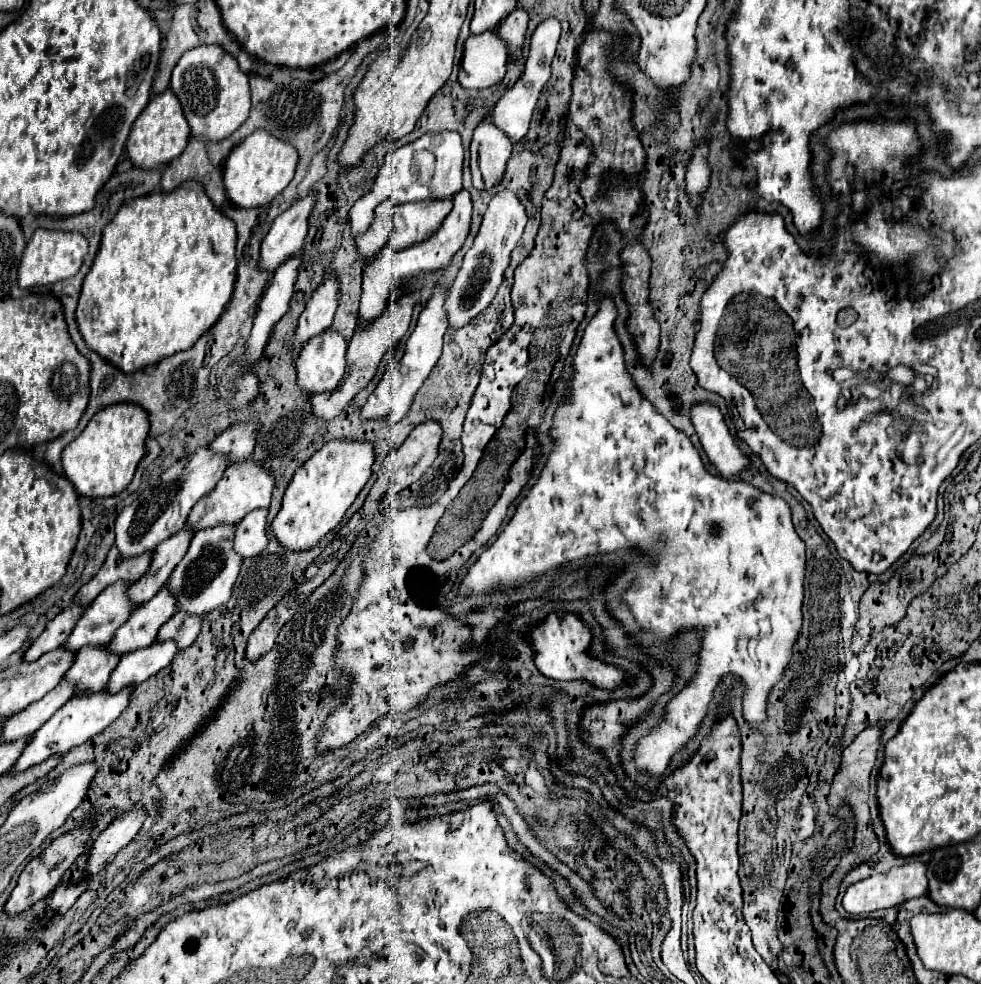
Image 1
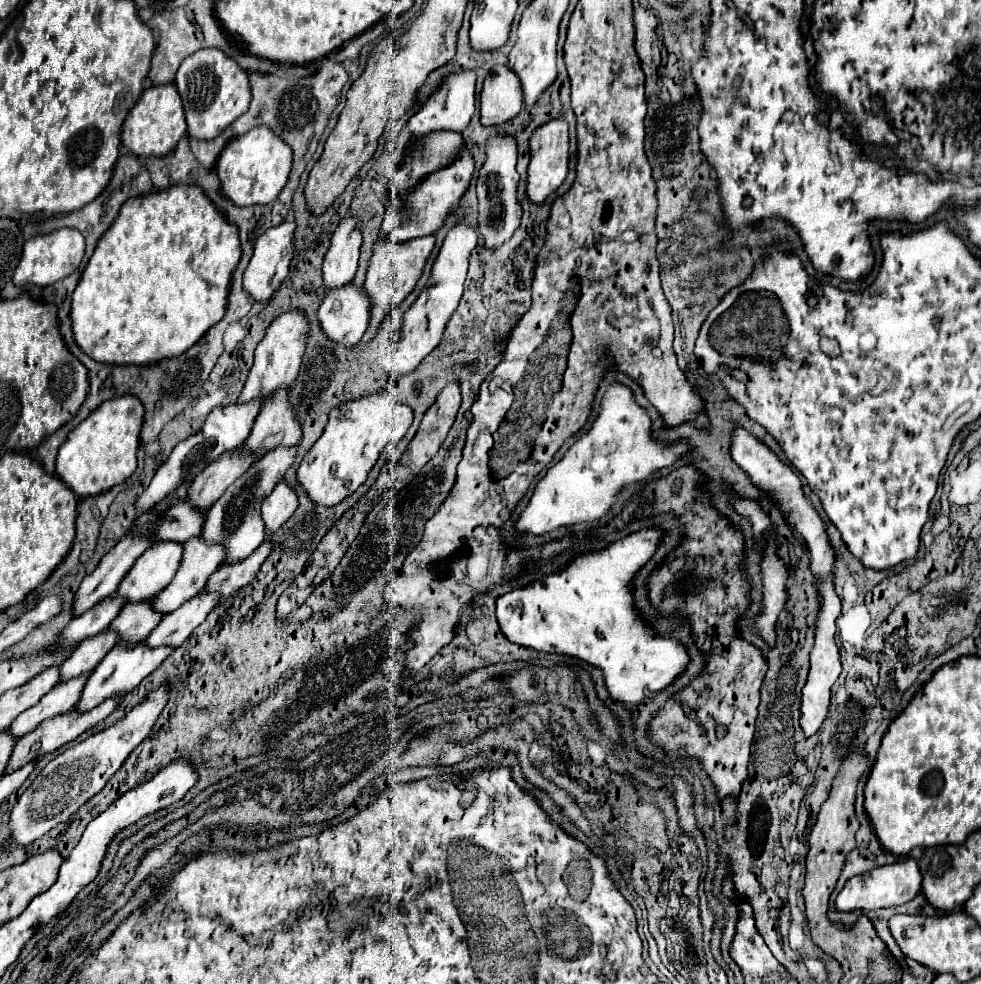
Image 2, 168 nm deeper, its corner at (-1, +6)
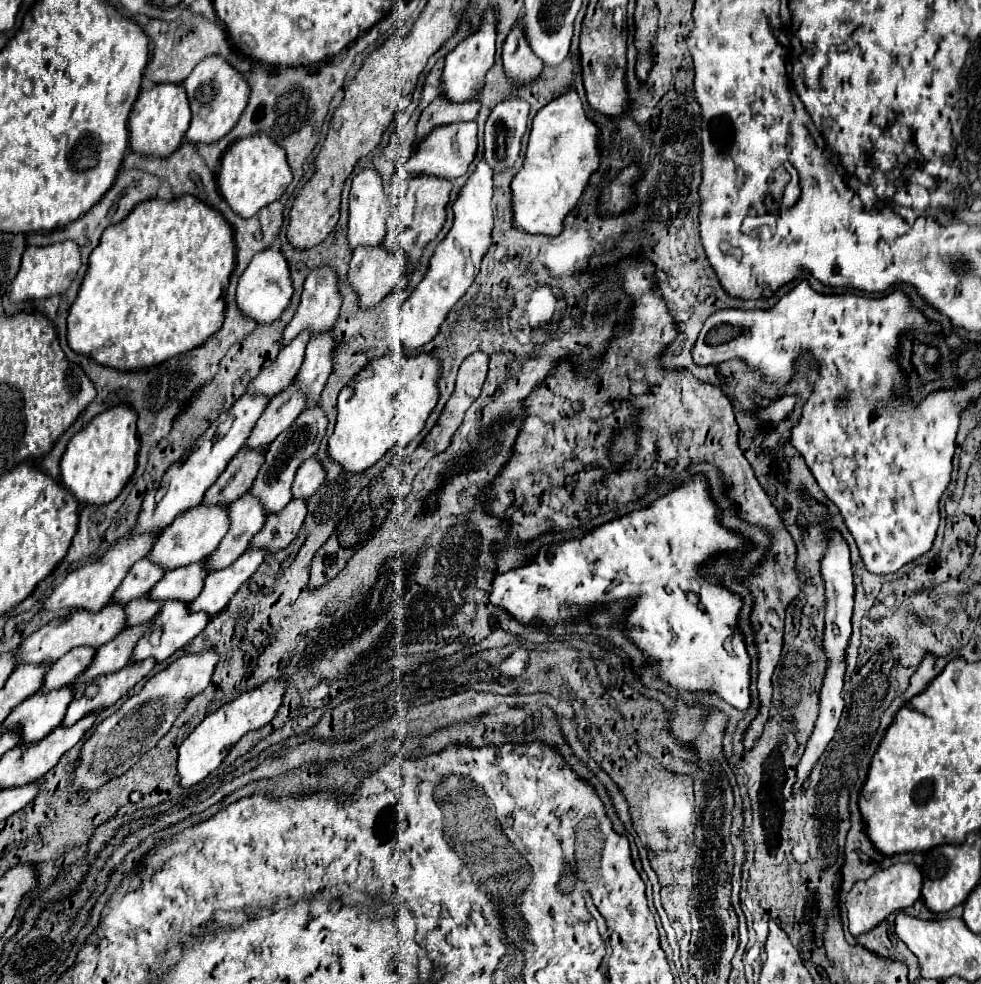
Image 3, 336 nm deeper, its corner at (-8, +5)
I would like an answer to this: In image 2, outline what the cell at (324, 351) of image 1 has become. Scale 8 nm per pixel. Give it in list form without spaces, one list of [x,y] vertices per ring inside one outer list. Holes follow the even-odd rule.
[[[353,283],[331,289],[317,313],[323,331],[333,341],[351,347],[369,327],[369,295]]]

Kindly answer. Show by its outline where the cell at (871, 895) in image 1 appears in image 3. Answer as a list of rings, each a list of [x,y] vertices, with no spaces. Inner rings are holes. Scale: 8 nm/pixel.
[[[894,864],[886,870],[878,870],[868,880],[856,882],[846,896],[846,910],[848,910],[848,930],[852,936],[864,934],[872,930],[878,922],[882,922],[888,914],[896,910],[904,910],[912,906],[920,898],[922,890],[922,874],[916,864]]]

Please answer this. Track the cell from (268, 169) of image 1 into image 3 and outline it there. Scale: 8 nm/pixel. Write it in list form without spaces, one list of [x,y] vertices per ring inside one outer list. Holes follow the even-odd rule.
[[[264,132],[234,142],[222,156],[218,172],[220,194],[232,206],[232,210],[236,210],[236,214],[244,218],[250,218],[260,208],[276,202],[284,194],[290,182],[292,182],[292,172],[286,160],[286,152]]]

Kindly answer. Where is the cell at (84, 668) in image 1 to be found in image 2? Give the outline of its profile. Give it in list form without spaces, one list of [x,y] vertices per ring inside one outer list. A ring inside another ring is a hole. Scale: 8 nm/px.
[[[145,601],[145,605],[125,605],[109,629],[117,631],[121,641],[135,645],[145,639],[161,619],[163,617],[159,613],[153,613],[153,601]]]

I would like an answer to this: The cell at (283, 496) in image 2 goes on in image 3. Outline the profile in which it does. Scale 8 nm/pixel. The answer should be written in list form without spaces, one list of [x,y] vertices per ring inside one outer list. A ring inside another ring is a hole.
[[[308,458],[308,462],[304,462],[296,470],[296,478],[290,488],[292,500],[308,500],[322,482],[324,482],[322,466],[318,464],[316,458]]]

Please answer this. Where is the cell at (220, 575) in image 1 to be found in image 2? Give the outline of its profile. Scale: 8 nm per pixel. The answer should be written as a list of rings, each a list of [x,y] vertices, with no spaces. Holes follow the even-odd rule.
[[[295,445],[293,449],[271,449],[269,453],[265,453],[265,457],[257,459],[233,485],[229,485],[229,489],[209,509],[201,535],[205,537],[205,541],[223,541],[227,545],[225,561],[229,563],[241,561],[267,539],[265,523],[261,523],[261,501],[283,479],[285,471],[291,467],[297,455],[297,449],[299,445]]]

